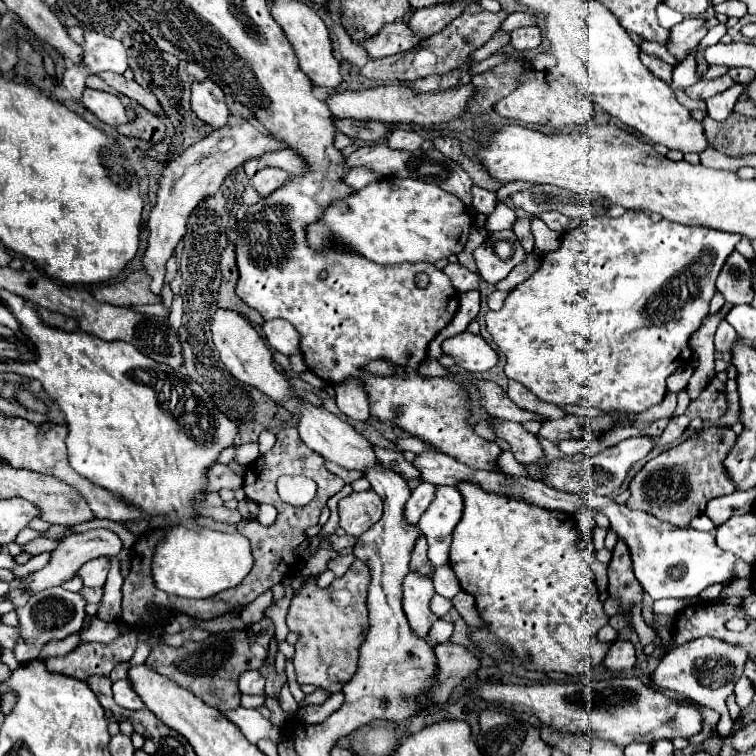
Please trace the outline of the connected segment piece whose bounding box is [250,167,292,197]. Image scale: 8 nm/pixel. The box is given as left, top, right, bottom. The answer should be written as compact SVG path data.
M266 167L266 169L260 169L252 179L250 183L256 187L256 191L266 197L268 193L280 189L280 185L286 185L286 181L290 181L290 173L284 173L284 169L274 169L274 167Z

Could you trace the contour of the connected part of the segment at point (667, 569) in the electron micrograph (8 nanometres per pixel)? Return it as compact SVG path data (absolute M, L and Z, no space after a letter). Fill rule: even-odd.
M586 493L588 507L594 511L604 513L618 537L628 545L632 555L632 569L642 585L644 593L648 593L654 601L664 597L680 597L680 599L692 599L702 589L706 589L712 583L724 583L732 581L734 575L734 555L722 551L716 541L714 533L702 533L692 527L678 529L670 523L658 521L650 513L644 511L632 511L626 505L618 505L608 497L598 497L594 493Z

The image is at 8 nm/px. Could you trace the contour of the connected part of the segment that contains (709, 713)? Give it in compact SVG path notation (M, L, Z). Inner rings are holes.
M692 701L687 702L689 705L696 707L703 717L703 727L700 733L696 735L696 737L692 737L692 743L700 743L700 741L704 741L708 735L710 735L710 731L712 731L712 727L718 723L718 719L720 719L720 715L716 713L716 711L709 709L707 707L698 705L693 703Z

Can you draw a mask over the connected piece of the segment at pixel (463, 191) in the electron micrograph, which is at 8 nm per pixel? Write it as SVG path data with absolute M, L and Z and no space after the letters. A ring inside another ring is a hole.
M378 143L378 145L364 145L360 149L356 149L350 157L344 159L346 161L346 169L354 169L354 167L364 167L364 169L370 169L372 173L380 175L380 177L410 177L410 179L420 179L420 181L428 181L428 183L434 183L438 185L440 189L448 191L448 193L454 193L458 195L468 207L472 203L472 195L470 195L470 187L472 187L472 179L468 177L468 173L458 165L454 163L452 159L444 157L440 151L432 149L432 151L414 151L414 153L408 153L408 151L392 151L388 145L384 143Z

